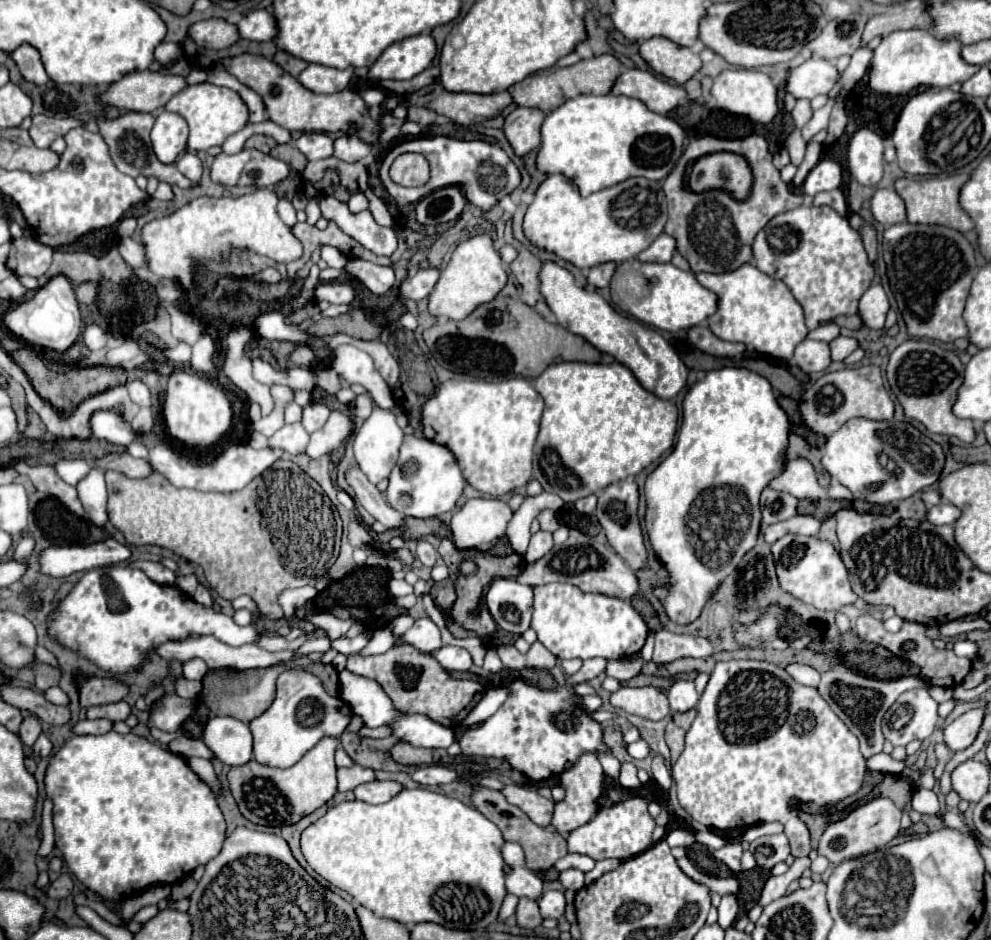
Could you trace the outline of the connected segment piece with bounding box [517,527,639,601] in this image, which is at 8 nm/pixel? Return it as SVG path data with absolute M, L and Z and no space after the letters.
M569 527L569 539L563 545L555 545L543 559L529 565L517 577L517 581L531 587L553 583L553 581L571 583L585 593L601 593L625 601L631 601L631 597L639 593L639 581L637 575L631 571L631 567L627 567L627 563L623 563L623 559L619 559L619 555L615 555L615 551L611 551L607 545L595 541L593 537L573 527Z

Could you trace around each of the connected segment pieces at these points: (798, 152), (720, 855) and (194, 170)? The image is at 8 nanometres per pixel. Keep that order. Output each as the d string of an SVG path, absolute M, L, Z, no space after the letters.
M793 129L785 141L785 147L791 155L791 163L793 165L799 165L803 161L803 155L805 155L805 141L801 137L801 131L799 129Z
M731 843L728 844L727 847L715 849L711 855L713 855L713 859L723 861L723 863L733 871L733 873L739 873L739 871L741 871L742 853L743 848L739 843Z
M185 151L185 153L181 153L179 157L177 157L177 169L185 175L185 177L189 177L193 183L199 183L201 181L201 171L203 171L203 165L201 165L201 161L199 161L199 157L195 155L195 153L189 153L189 151Z

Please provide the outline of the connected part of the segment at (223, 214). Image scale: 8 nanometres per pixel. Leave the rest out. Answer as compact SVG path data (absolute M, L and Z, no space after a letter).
M253 189L239 197L199 197L173 215L155 219L143 227L145 251L149 257L149 269L135 269L139 279L153 285L157 277L191 277L183 283L183 289L193 287L193 265L199 259L219 259L223 251L239 247L271 257L279 263L289 263L301 257L301 243L285 225L277 211L277 193L273 189Z

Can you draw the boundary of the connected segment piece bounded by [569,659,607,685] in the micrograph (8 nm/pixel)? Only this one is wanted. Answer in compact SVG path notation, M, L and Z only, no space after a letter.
M585 659L581 671L577 671L575 675L571 675L569 679L577 679L577 685L581 685L585 681L591 681L593 677L597 677L599 673L605 671L605 663L607 663L605 659Z

